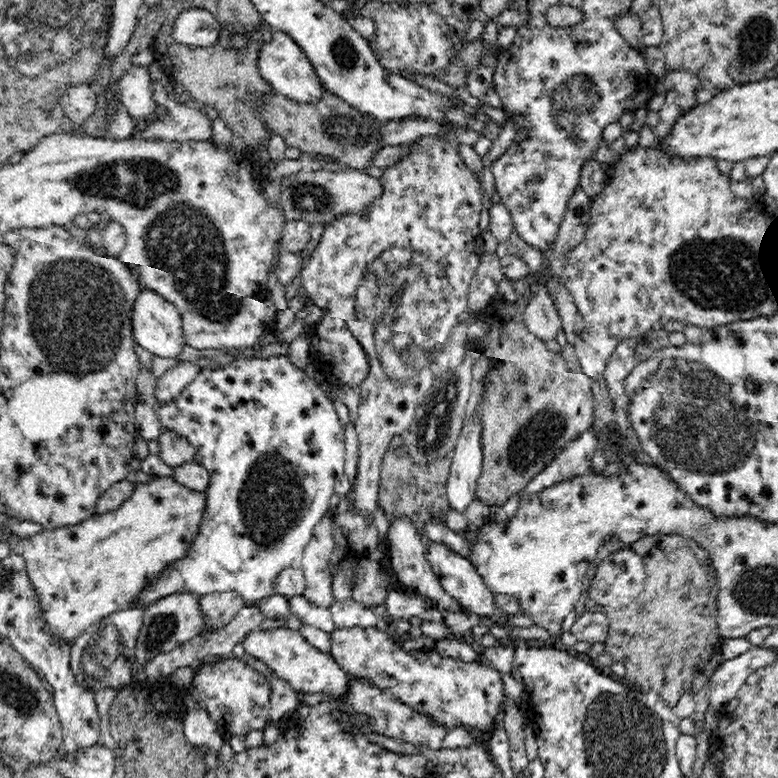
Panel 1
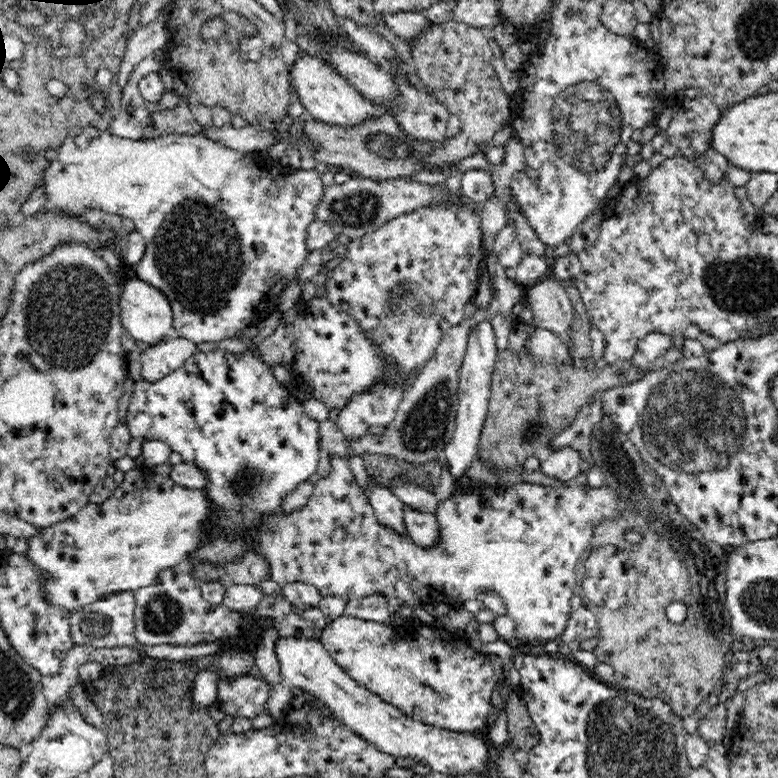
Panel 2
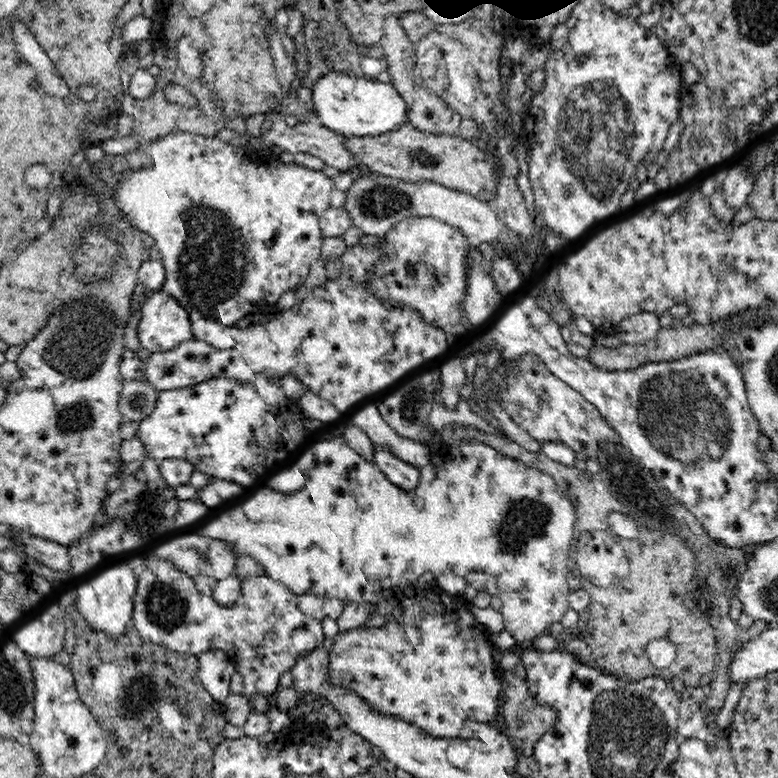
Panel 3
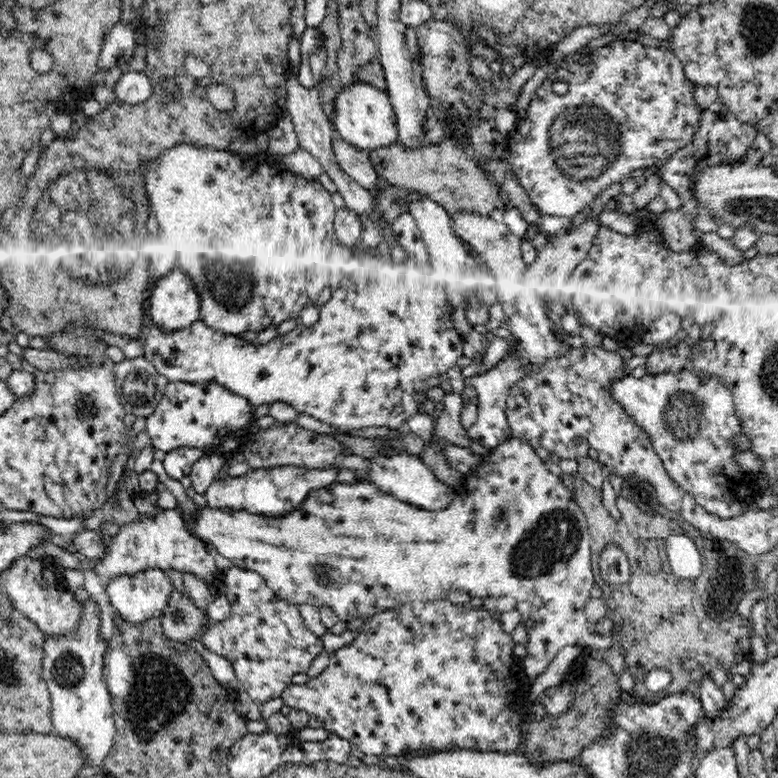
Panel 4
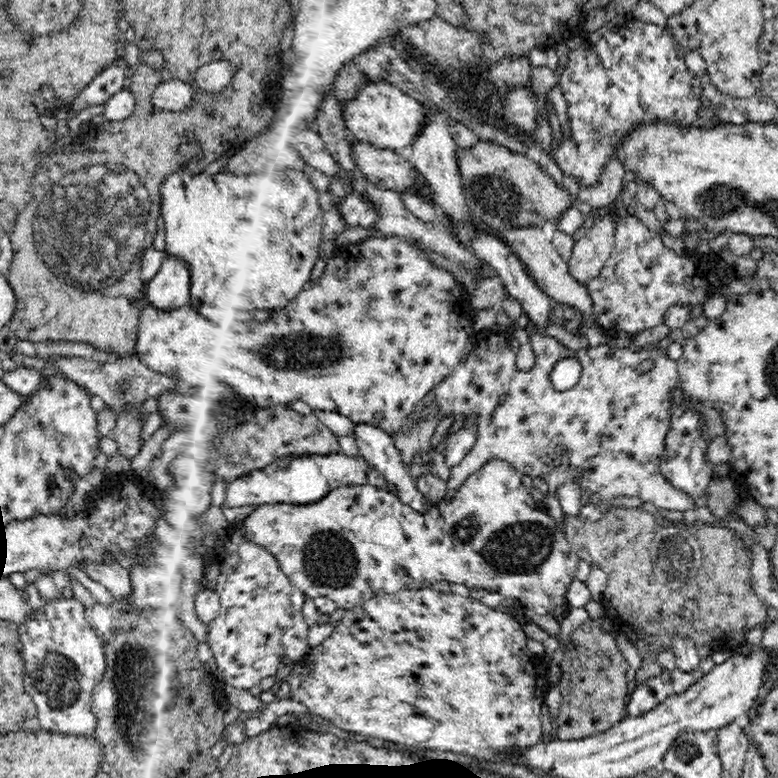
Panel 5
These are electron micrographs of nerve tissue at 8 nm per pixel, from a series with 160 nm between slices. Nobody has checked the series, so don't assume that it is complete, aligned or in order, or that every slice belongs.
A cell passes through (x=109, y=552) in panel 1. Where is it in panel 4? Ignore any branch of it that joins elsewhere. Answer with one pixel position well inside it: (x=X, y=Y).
(x=516, y=526)

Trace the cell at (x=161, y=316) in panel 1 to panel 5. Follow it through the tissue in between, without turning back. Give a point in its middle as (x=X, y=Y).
(x=171, y=288)

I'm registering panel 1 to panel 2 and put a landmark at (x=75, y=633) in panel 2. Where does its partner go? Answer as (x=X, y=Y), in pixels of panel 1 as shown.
(x=92, y=643)

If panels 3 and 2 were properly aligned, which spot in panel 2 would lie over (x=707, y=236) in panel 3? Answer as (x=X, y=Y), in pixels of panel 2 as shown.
(x=729, y=254)

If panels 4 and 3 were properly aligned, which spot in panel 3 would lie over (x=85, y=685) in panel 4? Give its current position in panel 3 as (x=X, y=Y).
(x=64, y=681)

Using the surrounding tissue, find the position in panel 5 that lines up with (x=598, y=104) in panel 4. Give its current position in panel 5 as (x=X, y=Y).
(x=601, y=88)

